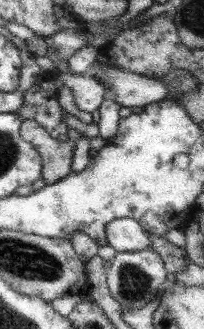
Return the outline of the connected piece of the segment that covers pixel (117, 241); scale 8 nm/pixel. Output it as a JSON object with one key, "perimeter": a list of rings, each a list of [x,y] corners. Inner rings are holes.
{"perimeter":[[[116,218],[104,229],[106,244],[115,252],[151,249],[149,234],[132,218]]]}

